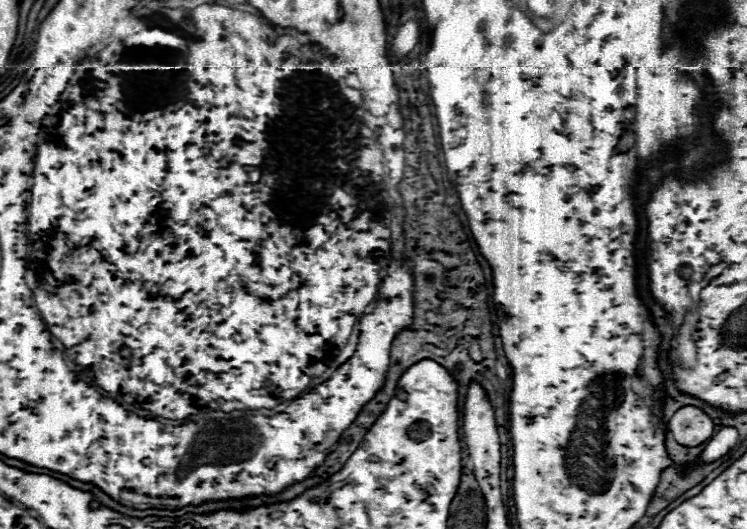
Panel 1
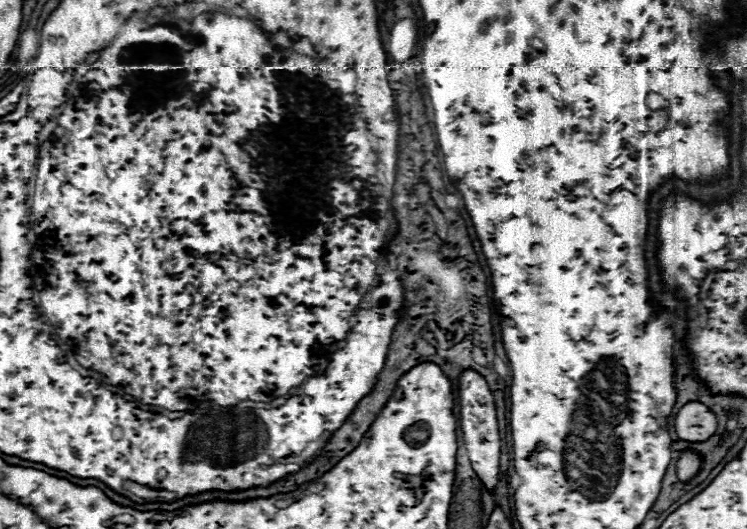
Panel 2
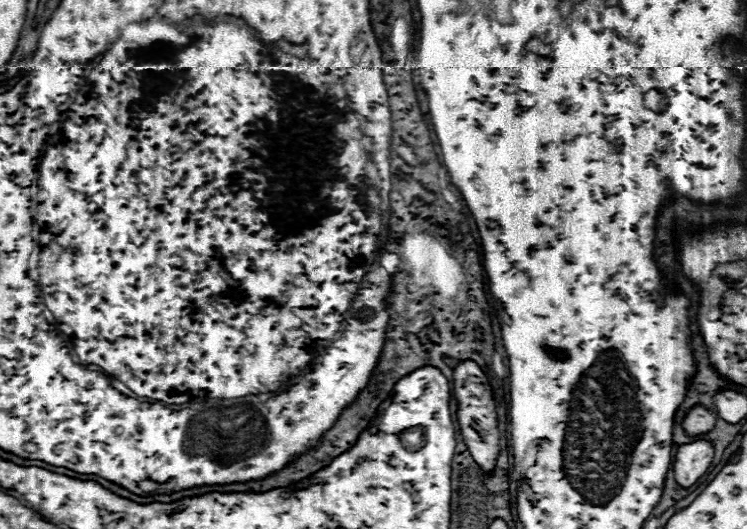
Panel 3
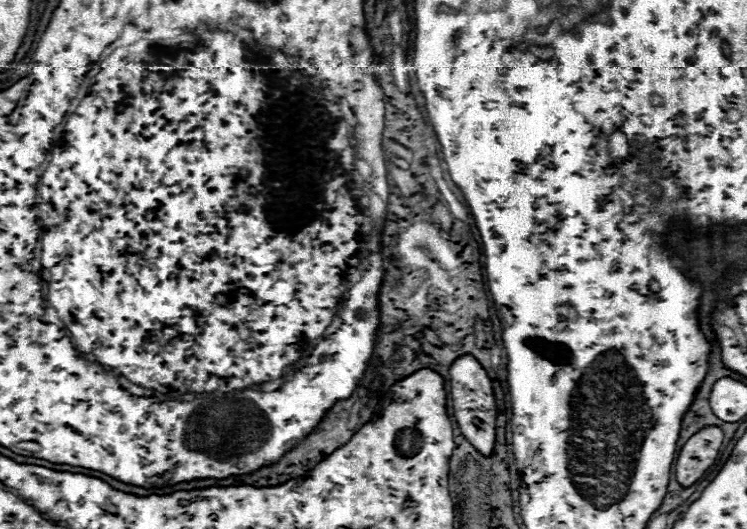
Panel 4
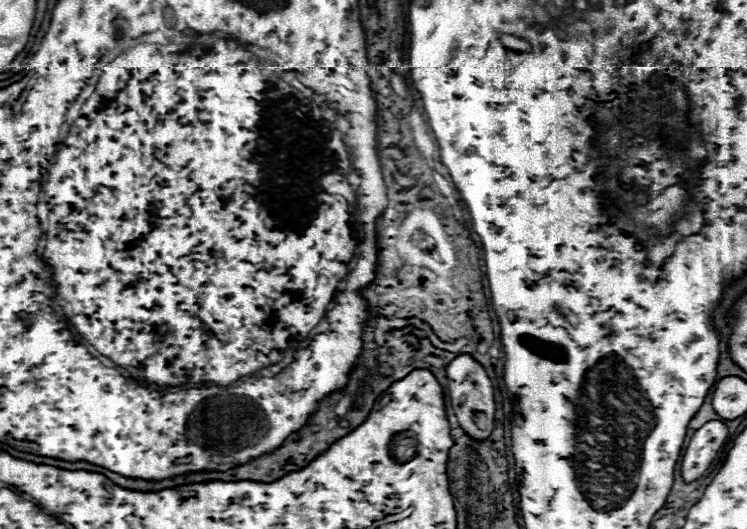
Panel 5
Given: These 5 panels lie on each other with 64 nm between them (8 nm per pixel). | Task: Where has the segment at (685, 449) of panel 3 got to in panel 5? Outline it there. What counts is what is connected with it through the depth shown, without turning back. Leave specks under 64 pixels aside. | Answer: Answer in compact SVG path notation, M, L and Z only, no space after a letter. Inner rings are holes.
M720 420L709 421L695 432L680 461L681 476L686 483L703 475L728 437L728 428Z

